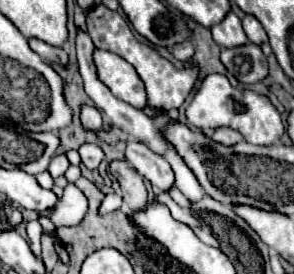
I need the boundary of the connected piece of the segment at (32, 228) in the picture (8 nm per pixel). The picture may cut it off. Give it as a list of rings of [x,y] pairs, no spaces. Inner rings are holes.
[[[31,221],[31,223],[25,223],[27,225],[27,235],[29,235],[29,243],[35,251],[35,255],[41,255],[41,243],[39,243],[39,235],[43,231],[43,227],[39,225],[39,221]]]

